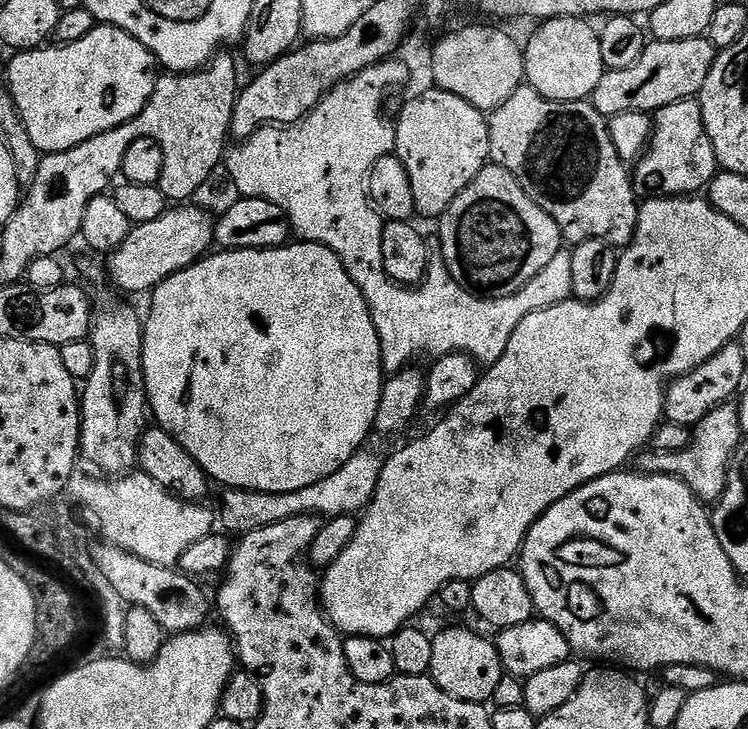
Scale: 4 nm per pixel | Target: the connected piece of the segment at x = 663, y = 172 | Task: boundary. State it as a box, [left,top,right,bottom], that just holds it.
[634,99,717,197]

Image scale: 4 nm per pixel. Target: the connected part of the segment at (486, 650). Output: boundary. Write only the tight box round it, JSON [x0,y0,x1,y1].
[430,628,504,704]

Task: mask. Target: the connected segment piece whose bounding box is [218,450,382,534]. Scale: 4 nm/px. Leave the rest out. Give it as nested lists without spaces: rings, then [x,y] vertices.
[[[361,450],[344,463],[330,478],[322,478],[314,486],[306,486],[306,490],[293,492],[255,492],[249,488],[230,488],[220,500],[218,520],[229,528],[229,533],[243,534],[250,530],[258,530],[262,526],[274,526],[274,522],[286,522],[286,518],[294,518],[298,514],[321,516],[356,516],[363,513],[372,502],[372,496],[378,486],[378,478],[382,467],[381,457],[371,456],[368,450]]]

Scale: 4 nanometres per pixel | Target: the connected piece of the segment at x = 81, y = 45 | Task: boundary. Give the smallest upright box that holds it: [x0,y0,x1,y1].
[6,26,158,154]

